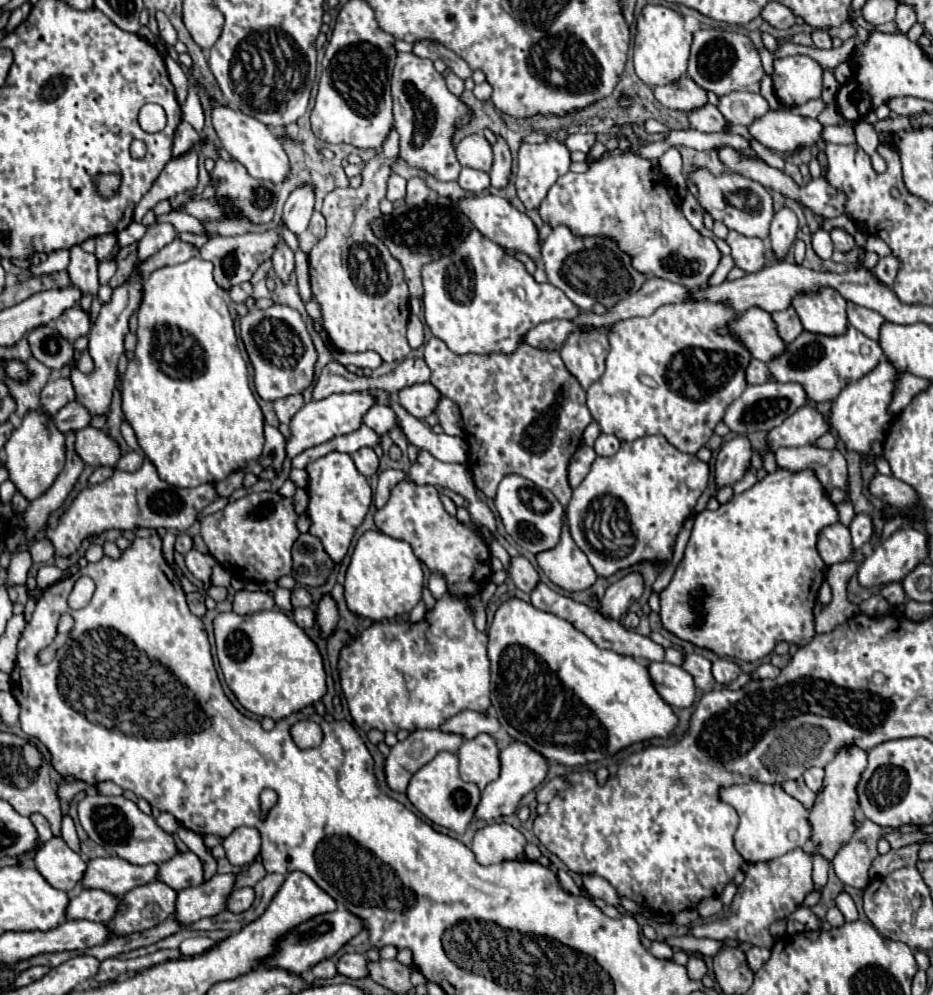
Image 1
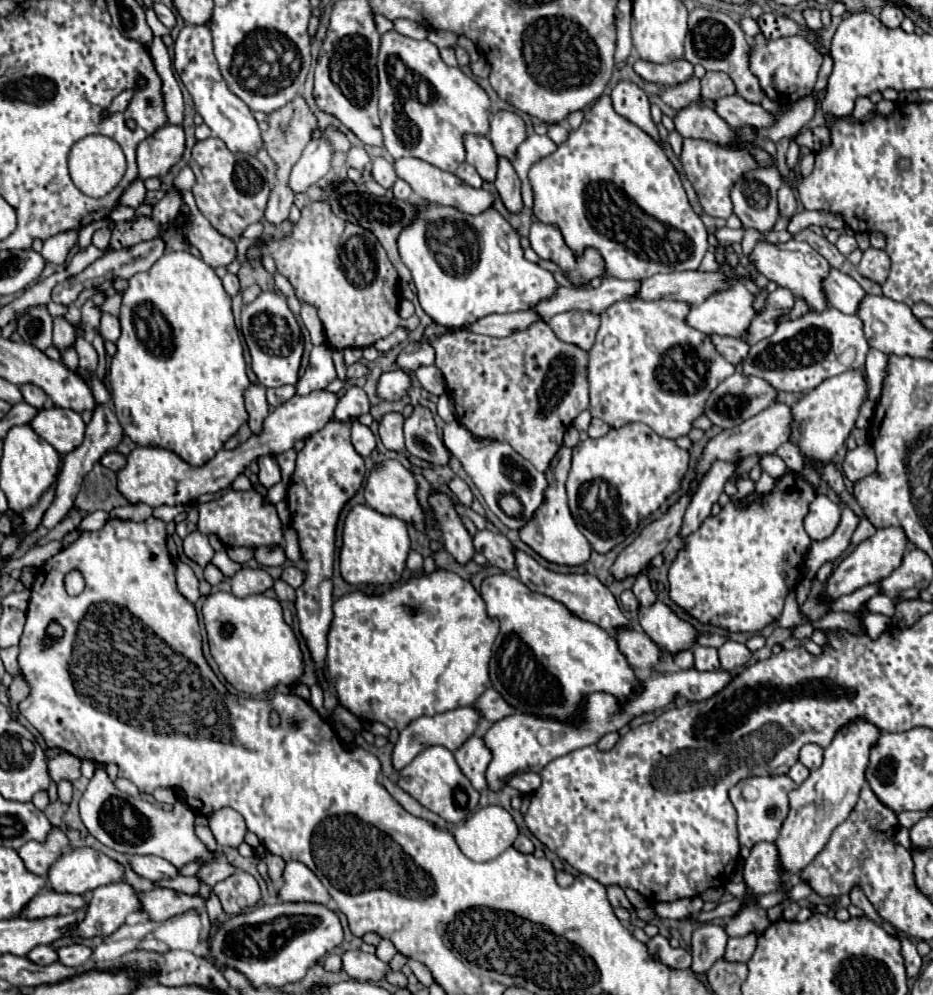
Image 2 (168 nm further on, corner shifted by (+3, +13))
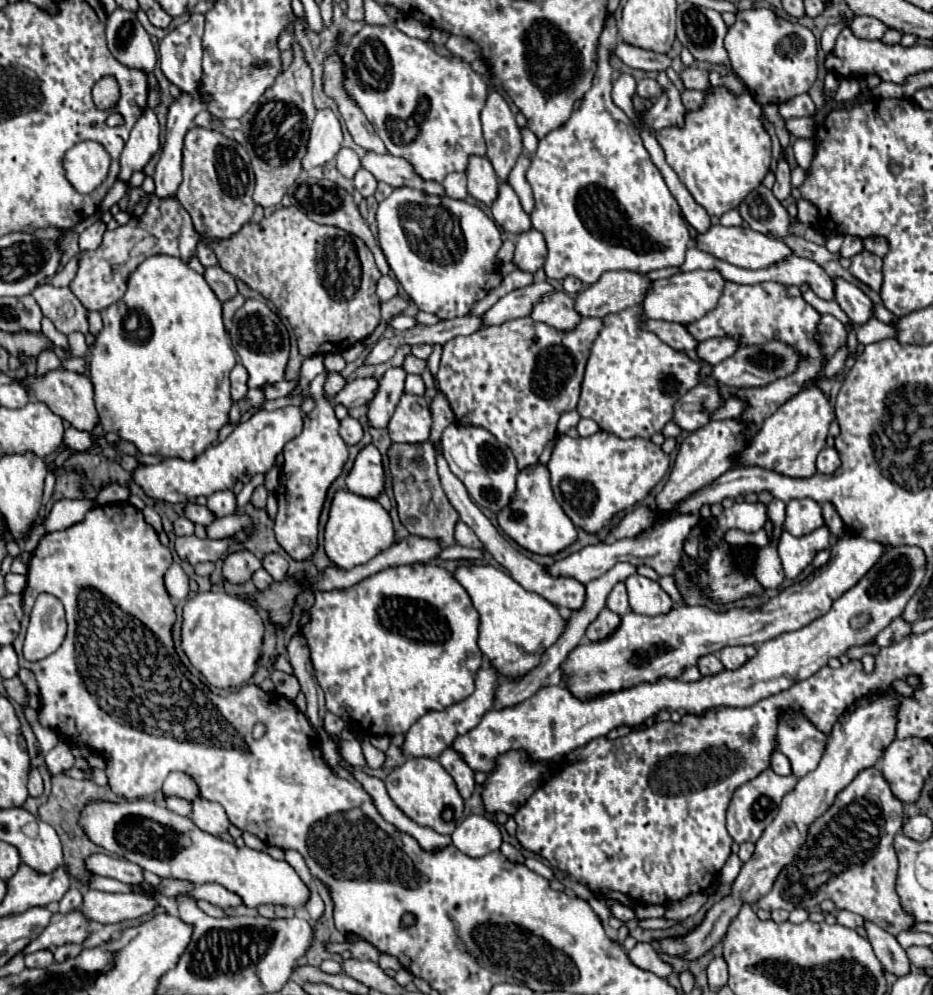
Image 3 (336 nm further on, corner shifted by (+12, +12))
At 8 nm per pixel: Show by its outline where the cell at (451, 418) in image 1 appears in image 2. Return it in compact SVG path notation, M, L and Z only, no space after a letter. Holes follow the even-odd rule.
M429 365L429 367L419 367L415 371L415 377L417 381L421 383L421 387L425 391L429 391L431 395L435 397L441 397L445 393L445 381L443 381L443 375L439 373L439 369L435 365Z

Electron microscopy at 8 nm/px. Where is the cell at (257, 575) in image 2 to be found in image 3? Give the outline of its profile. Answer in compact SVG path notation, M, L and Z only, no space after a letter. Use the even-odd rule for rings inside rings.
M240 550L240 552L230 552L226 558L224 558L224 566L222 566L222 572L224 572L224 578L234 582L234 584L242 584L246 580L250 580L252 572L258 570L262 566L262 562L248 550Z

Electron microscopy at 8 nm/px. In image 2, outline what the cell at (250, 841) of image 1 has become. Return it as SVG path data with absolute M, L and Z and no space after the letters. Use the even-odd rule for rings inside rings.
M229 807L219 809L213 815L209 815L209 829L213 831L217 843L227 845L227 847L239 847L247 833L243 815Z

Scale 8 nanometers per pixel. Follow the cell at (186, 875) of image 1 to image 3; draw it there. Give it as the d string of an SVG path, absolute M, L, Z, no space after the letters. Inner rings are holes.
M92 854L90 858L86 858L84 868L94 876L106 876L106 878L114 878L126 884L136 884L144 880L142 868L138 864L128 862L124 858L108 856L108 854Z

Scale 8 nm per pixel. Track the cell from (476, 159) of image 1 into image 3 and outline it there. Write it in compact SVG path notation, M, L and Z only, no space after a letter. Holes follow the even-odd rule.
M472 156L468 164L468 192L488 208L498 198L498 176L488 158Z

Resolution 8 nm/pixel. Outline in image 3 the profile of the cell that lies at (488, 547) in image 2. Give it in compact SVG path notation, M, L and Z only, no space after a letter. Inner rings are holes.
M460 520L460 522L456 522L456 528L454 528L454 538L456 538L456 542L458 544L462 544L462 546L468 546L468 548L484 548L482 546L482 542L478 540L478 536Z

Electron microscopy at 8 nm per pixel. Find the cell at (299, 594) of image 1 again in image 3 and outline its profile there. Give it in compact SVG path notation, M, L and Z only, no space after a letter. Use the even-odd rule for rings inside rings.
M276 552L268 554L264 560L262 560L262 566L266 568L266 572L274 578L274 580L282 580L288 572L288 560Z

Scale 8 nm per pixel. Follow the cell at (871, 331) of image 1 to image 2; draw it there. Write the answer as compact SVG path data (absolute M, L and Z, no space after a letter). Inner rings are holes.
M831 269L829 277L823 281L823 289L827 293L829 305L849 315L855 315L859 311L859 301L863 301L867 295L855 279L837 269Z

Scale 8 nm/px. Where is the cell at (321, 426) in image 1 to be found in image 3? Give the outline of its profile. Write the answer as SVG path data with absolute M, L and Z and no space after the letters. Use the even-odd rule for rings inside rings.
M286 406L272 412L258 410L246 422L240 422L224 442L206 448L198 458L166 458L156 466L138 466L134 470L134 480L148 496L172 504L210 496L218 490L230 490L246 474L266 474L276 464L276 456L282 452L284 444L302 432L302 416L304 414L298 406Z

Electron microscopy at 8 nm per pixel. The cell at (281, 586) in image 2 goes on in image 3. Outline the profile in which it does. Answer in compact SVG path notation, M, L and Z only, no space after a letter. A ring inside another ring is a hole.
M260 568L260 570L256 570L256 572L252 574L252 584L254 584L258 590L264 590L270 582L272 582L272 578L270 578L270 574L268 574L264 568Z

